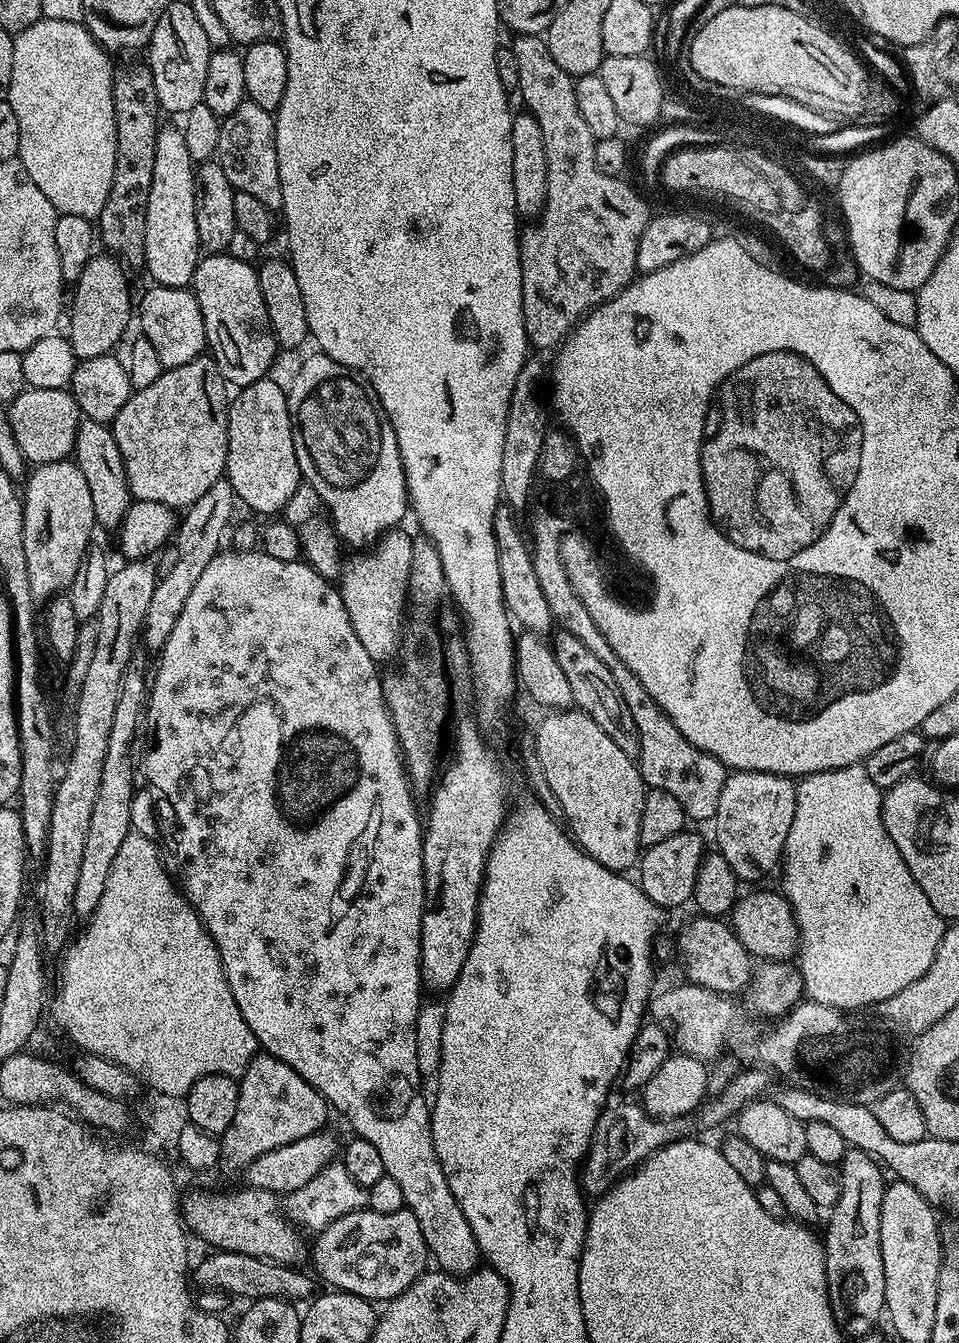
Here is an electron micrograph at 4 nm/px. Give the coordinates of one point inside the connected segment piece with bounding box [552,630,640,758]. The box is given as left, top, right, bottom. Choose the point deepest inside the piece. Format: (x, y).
(593, 690)

